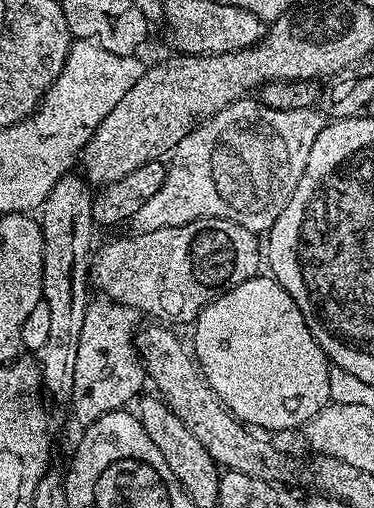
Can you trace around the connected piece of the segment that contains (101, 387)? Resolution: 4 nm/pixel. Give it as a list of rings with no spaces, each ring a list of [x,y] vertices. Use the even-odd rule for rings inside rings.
[[[90,301],[87,316],[83,320],[83,332],[79,332],[79,357],[75,360],[75,388],[71,411],[73,410],[74,416],[81,424],[99,420],[99,416],[107,416],[107,412],[112,410],[128,407],[130,405],[128,402],[132,403],[142,393],[141,385],[146,385],[147,382],[145,367],[141,364],[141,356],[137,353],[135,341],[139,329],[138,311],[130,306],[124,306],[122,302],[100,301]]]

